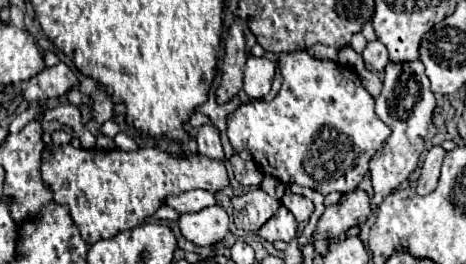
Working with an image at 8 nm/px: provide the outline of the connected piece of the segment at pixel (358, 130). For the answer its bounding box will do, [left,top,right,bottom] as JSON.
[228,52,390,194]

